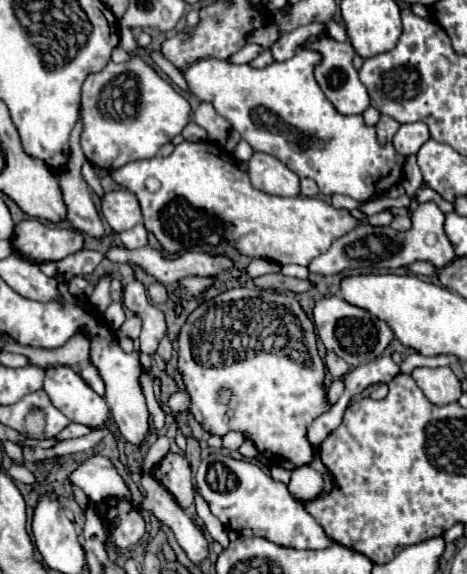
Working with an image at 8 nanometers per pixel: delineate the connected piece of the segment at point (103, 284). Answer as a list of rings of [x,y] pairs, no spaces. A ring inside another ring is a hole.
[[[104,277],[104,279],[100,279],[100,283],[96,285],[94,293],[90,295],[90,303],[92,303],[98,311],[106,311],[106,307],[112,303],[108,289],[110,289],[110,279]]]

